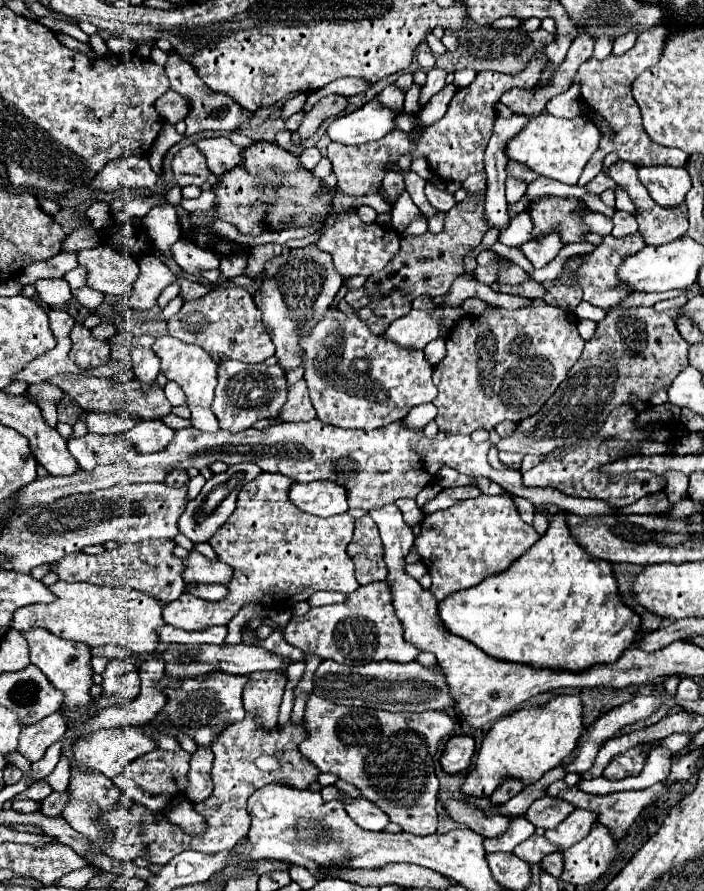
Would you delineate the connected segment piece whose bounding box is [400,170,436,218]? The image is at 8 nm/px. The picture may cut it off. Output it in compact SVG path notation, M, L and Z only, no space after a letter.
M400 170L400 174L404 176L406 190L408 190L408 194L412 196L414 204L422 210L422 214L424 214L424 216L432 218L432 216L436 214L436 210L430 206L430 202L428 202L428 200L426 200L426 196L424 196L424 186L426 186L426 180L422 180L422 178L420 178L418 174L414 174L412 170L410 170L410 172L402 172L402 170Z

